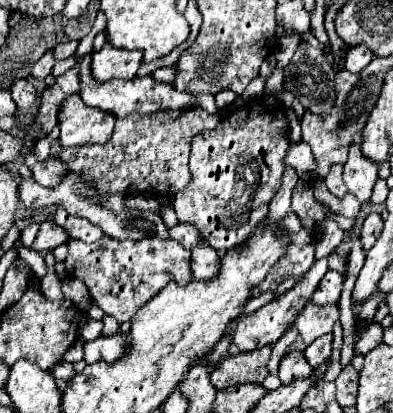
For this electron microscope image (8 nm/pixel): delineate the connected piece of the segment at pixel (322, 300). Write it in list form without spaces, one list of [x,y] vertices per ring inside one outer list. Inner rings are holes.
[[[328,270],[328,274],[324,276],[324,282],[320,282],[320,286],[316,288],[316,294],[312,298],[312,302],[316,306],[326,306],[326,304],[336,304],[340,298],[340,290],[342,290],[342,274]]]

